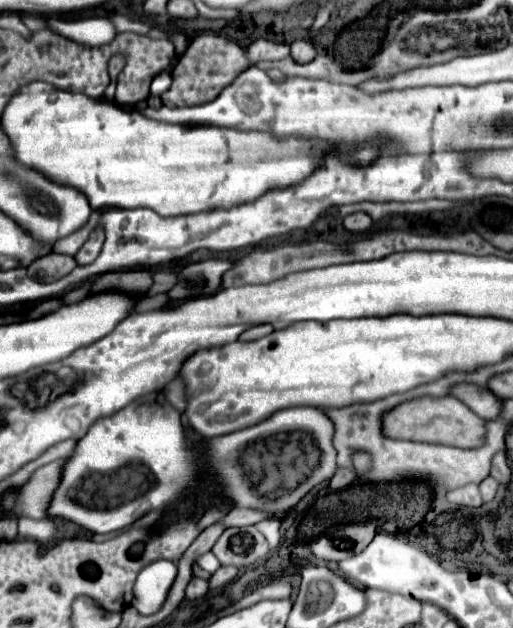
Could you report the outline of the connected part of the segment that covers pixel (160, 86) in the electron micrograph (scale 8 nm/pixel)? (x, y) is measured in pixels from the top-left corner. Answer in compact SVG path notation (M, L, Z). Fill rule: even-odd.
M163 70L161 74L157 74L157 76L153 78L151 96L161 96L169 86L171 86L171 74L169 74L169 70Z

